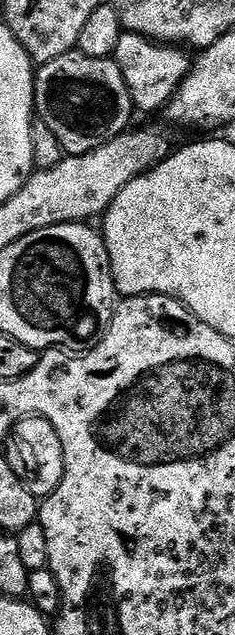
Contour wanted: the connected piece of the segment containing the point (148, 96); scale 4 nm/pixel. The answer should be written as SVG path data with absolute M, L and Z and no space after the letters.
M124 31L121 41L117 41L117 49L113 56L117 69L121 69L121 77L125 77L125 85L129 89L132 108L139 111L159 111L166 108L167 102L177 93L177 89L191 72L193 59L184 48L178 45L157 43L146 39L132 31Z

